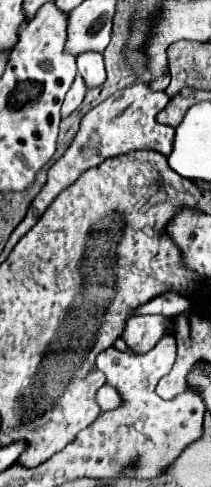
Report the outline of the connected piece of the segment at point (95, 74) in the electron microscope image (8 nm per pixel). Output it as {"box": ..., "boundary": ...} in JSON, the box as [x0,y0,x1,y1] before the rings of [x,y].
{"box":[76,51,106,89],"boundary":[[[92,51],[82,53],[76,57],[76,63],[78,63],[78,73],[82,75],[88,89],[100,87],[100,83],[104,83],[106,71],[104,71],[104,59],[100,53],[92,53]]]}

